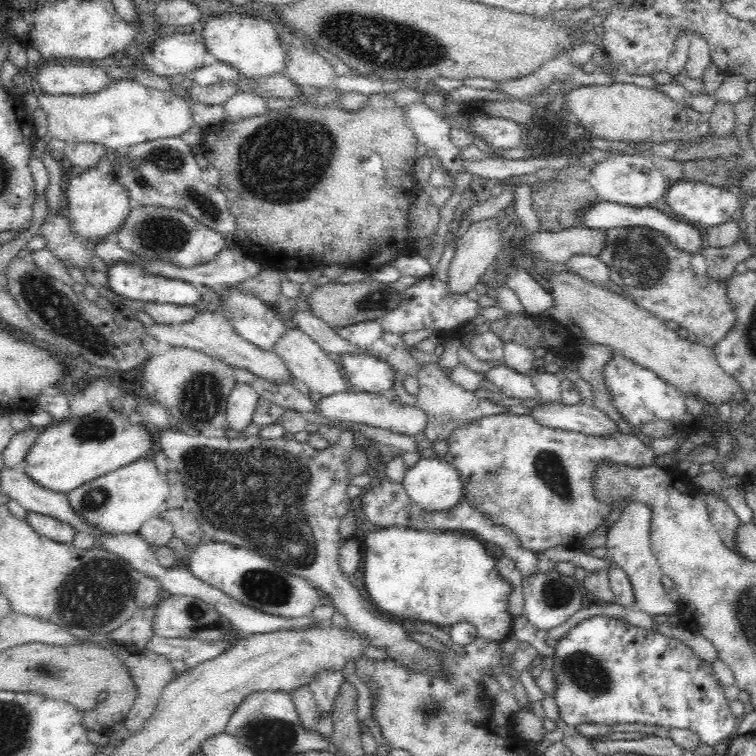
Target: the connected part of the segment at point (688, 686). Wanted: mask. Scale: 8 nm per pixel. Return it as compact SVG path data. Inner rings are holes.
M595 615L590 618L586 618L580 622L578 622L575 626L570 628L570 630L565 634L565 636L562 636L559 641L557 642L557 645L553 649L553 655L552 658L549 660L551 665L552 674L554 675L554 682L556 685L554 686L553 693L550 695L554 698L556 706L558 707L558 716L566 724L567 729L576 729L578 726L582 726L582 724L605 724L606 726L613 726L617 724L653 724L654 726L661 726L662 728L688 728L692 730L692 732L696 732L699 735L699 740L705 746L711 746L714 747L714 744L720 744L722 740L730 740L734 734L737 734L736 728L737 728L737 718L733 716L733 714L730 712L729 708L729 701L726 697L726 689L725 686L719 682L719 679L717 678L716 672L714 672L713 664L710 662L706 662L706 660L702 660L702 658L699 658L696 653L692 650L691 647L688 647L685 643L683 643L680 639L676 639L674 637L670 637L667 635L664 635L662 632L654 631L653 629L643 629L640 627L636 627L634 625L630 625L630 623L627 623L624 619L618 619L614 617L608 617L603 615Z

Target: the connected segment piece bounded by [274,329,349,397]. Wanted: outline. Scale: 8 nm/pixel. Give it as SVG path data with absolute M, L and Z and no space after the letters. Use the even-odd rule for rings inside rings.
M299 329L287 330L287 334L278 341L274 352L278 353L286 366L298 380L308 386L312 392L318 392L322 397L349 389L349 382L345 382L340 372L341 365L327 352L324 352L310 337Z

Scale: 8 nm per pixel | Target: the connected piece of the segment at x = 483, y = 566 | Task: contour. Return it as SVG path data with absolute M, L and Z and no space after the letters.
M379 528L367 531L359 544L360 551L362 546L364 547L364 588L378 610L434 624L454 625L457 622L470 622L476 626L480 637L495 641L503 641L508 633L512 633L513 616L508 613L507 607L513 588L499 576L496 560L487 553L483 542L467 538L462 533Z

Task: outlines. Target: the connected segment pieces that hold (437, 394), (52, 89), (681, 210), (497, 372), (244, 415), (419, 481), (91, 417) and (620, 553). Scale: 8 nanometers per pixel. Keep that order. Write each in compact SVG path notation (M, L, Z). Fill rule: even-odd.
M434 363L419 366L419 393L416 395L417 406L426 415L424 432L430 442L446 440L454 434L456 428L476 422L482 417L504 413L506 407L493 403L488 399L477 398L472 391L458 386L451 378L441 371Z
M42 61L36 67L34 79L42 93L54 96L92 94L106 88L112 82L101 67L69 61Z
M683 179L670 186L666 193L666 202L676 218L692 225L705 226L705 228L730 221L732 214L739 209L740 201L741 196L732 189Z
M499 365L485 372L484 376L500 388L504 396L516 398L516 400L528 398L538 400L541 396L534 387L534 374L534 371L522 373L508 367L508 365Z
M236 382L227 400L226 424L236 430L250 424L258 399L259 396L249 384Z
M420 457L401 482L412 503L426 511L452 508L465 490L458 471L445 458Z
M112 408L96 410L81 417L70 416L68 419L62 419L58 424L50 424L39 431L34 444L24 457L24 472L42 488L52 492L69 493L89 480L104 476L135 460L148 458L148 454L152 454L149 450L154 444L152 434L147 427L132 424L125 412L117 412Z
M629 502L620 519L608 534L605 558L618 566L627 576L634 592L634 608L654 615L674 615L679 613L679 604L669 598L669 590L662 584L663 573L653 554L650 539L651 510L646 504Z

